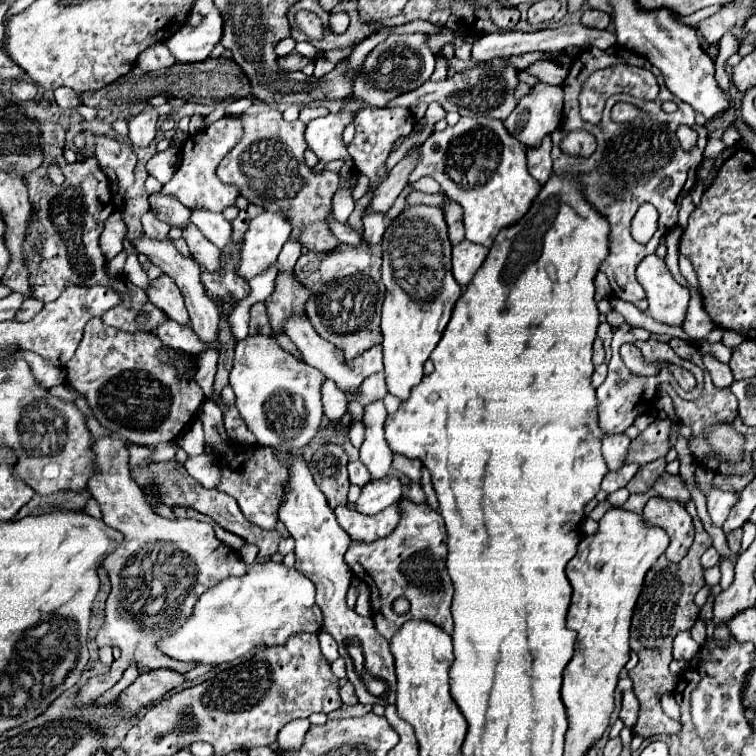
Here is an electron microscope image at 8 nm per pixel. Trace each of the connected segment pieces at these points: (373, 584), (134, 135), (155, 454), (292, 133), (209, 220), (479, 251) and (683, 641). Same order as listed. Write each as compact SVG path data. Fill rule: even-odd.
M400 499L402 519L392 531L392 535L384 539L376 539L376 543L352 543L346 551L346 563L352 569L352 573L364 581L370 587L370 599L372 599L372 619L378 629L378 633L384 639L392 639L392 635L402 627L402 623L410 619L430 621L444 629L444 633L452 635L454 623L452 623L452 595L454 587L450 581L450 575L446 571L446 551L440 545L432 545L426 539L422 539L422 529L426 523L442 523L442 517L432 511L426 503L416 505L408 499ZM398 597L406 597L410 601L410 613L408 615L396 615L392 611L392 601Z
M148 107L142 113L134 115L128 121L132 145L136 145L136 147L148 147L154 141L154 137L156 137L156 129L158 129L156 125L158 125L158 113L152 107Z
M172 441L158 443L158 445L150 447L152 450L151 459L156 462L173 460L178 449L178 444Z
M256 101L248 111L244 111L242 125L244 125L244 137L218 165L218 169L216 169L218 177L224 183L236 185L250 203L262 205L268 211L284 211L294 227L292 235L298 241L302 241L304 247L308 247L310 251L316 251L316 253L334 251L340 245L340 241L330 231L328 217L332 215L332 197L338 189L338 173L324 171L324 175L322 173L314 175L312 169L306 167L306 163L304 163L304 151L306 151L304 127L306 125L302 121L294 121L294 123L284 121L284 117L278 109L274 109L262 101Z
M194 209L192 211L192 223L218 247L226 247L230 235L232 235L232 225L220 215L204 209Z
M468 239L452 247L452 273L460 285L468 285L482 261L488 255L488 247L480 247Z
M680 631L674 639L674 659L692 661L692 657L700 651L700 645L690 637L690 631Z

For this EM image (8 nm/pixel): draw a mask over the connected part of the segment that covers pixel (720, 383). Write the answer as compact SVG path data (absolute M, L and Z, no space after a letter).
M704 353L702 355L702 361L704 361L704 367L710 371L712 375L712 381L716 387L730 387L730 383L734 381L732 379L732 371L728 365L720 363L718 359L714 359L710 353Z

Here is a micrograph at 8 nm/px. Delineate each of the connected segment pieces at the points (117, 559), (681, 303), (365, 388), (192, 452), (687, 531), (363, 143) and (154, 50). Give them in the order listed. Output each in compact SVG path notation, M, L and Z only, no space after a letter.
M100 437L92 441L92 451L96 473L88 481L88 491L98 501L104 523L124 533L122 545L104 561L112 591L106 599L106 621L96 635L96 645L118 647L122 657L112 663L112 669L106 675L88 679L78 695L80 705L96 701L104 691L116 685L122 671L130 665L128 661L148 669L170 667L182 673L194 669L196 663L176 663L176 659L168 659L168 655L156 651L156 643L162 639L158 629L166 629L164 635L172 635L172 631L178 631L184 625L184 619L188 619L196 599L200 599L204 591L228 575L246 573L246 563L214 535L210 523L194 519L170 521L156 515L146 505L142 489L130 477L128 449L124 441Z
M648 255L636 269L640 285L646 289L650 303L650 317L666 325L682 325L690 291L682 287L658 255Z
M374 373L374 375L370 375L370 377L364 379L358 395L348 395L348 393L344 393L344 395L346 395L348 401L354 399L360 405L364 405L368 401L380 401L380 399L384 399L386 393L388 391L386 391L386 383L384 383L384 375L382 373Z
M199 419L192 422L188 431L180 436L177 443L182 447L189 457L200 455L204 452L204 432Z
M652 497L644 507L644 521L662 527L670 535L670 545L664 555L672 563L678 563L688 553L694 539L694 523L684 503Z
M388 107L388 109L364 109L364 113L358 113L354 117L356 123L356 135L352 143L348 145L348 153L354 159L356 171L362 171L370 177L370 187L376 181L376 175L384 179L384 163L388 159L388 153L392 149L392 143L400 135L408 135L412 131L412 115L406 107Z
M164 41L152 43L152 47L142 51L138 61L136 61L136 65L142 71L146 71L146 73L152 73L152 71L158 71L158 69L166 69L166 67L170 67L174 63L176 63L176 59L170 55L170 51L166 49Z

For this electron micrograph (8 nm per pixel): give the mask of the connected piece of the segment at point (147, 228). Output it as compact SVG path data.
M148 211L142 217L142 225L144 225L144 235L148 235L150 239L166 239L166 241L170 241L170 237L168 237L170 227L166 223L158 221L152 211Z

